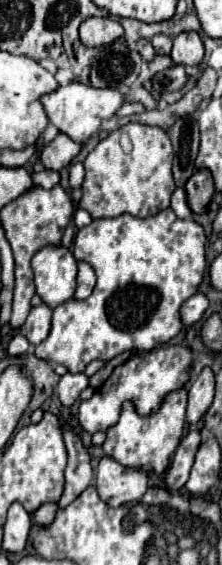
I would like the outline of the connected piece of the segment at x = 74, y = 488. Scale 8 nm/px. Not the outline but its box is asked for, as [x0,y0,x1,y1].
[58,423,92,509]

